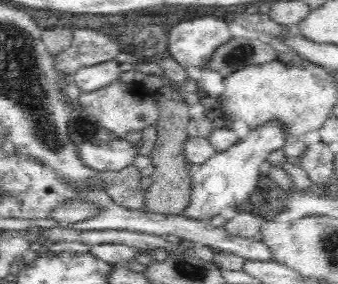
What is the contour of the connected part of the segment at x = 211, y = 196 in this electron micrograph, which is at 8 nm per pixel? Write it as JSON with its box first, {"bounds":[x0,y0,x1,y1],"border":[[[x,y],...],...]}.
{"bounds":[184,119,292,219],"border":[[[271,119],[251,129],[249,134],[225,151],[215,152],[205,163],[193,169],[190,174],[191,197],[184,213],[195,219],[210,219],[219,211],[243,205],[245,197],[256,189],[257,180],[269,153],[282,149],[292,138],[285,132],[285,126],[278,119]]]}

